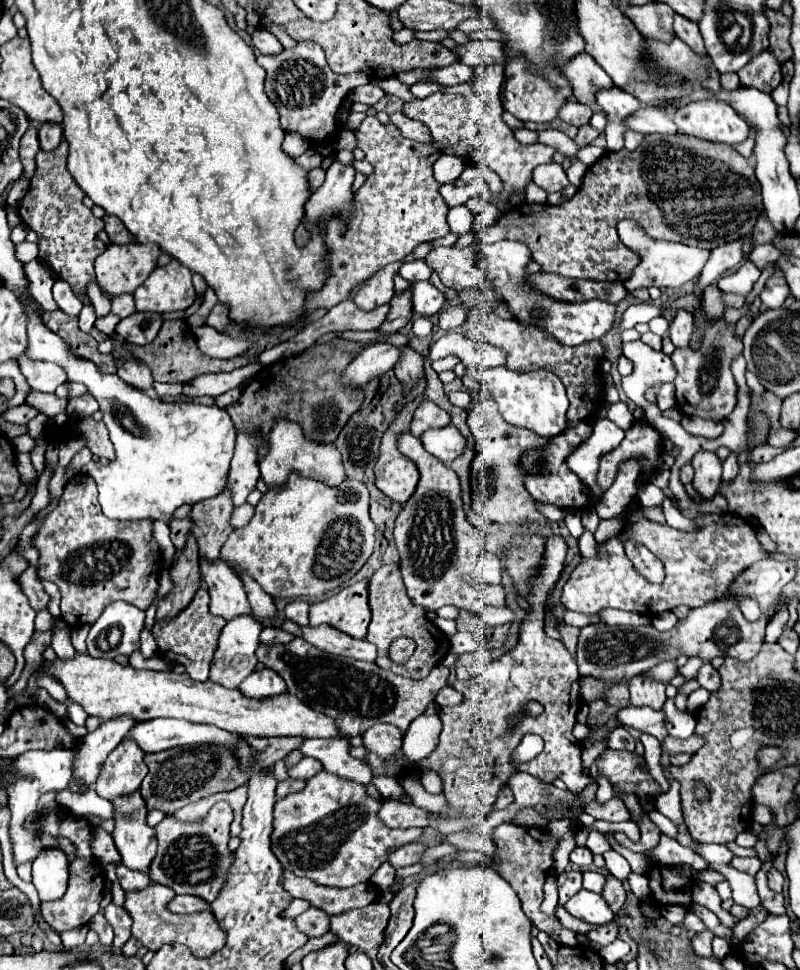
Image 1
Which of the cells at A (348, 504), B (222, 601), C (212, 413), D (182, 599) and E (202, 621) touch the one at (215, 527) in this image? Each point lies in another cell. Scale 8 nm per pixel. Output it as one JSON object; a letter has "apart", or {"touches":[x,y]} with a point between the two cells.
{"A":{"touches":[223,544]},"B":{"touches":[210,562]},"C":{"touches":[210,498]},"D":{"touches":[197,549]},"E":"apart"}

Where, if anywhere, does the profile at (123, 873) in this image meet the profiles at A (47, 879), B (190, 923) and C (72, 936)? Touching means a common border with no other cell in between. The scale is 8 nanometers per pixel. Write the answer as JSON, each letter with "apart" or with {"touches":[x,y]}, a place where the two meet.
{"A":"apart","B":{"touches":[138,890]},"C":"apart"}

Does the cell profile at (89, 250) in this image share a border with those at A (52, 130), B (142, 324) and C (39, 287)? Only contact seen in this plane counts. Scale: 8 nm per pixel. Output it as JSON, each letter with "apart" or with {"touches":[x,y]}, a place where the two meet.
{"A":{"touches":[51,150]},"B":"apart","C":{"touches":[48,266]}}

